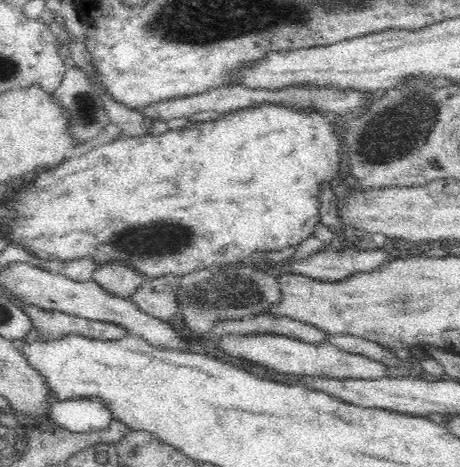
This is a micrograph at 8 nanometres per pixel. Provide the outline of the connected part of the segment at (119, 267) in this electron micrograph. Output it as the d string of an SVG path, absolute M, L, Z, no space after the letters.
M112 261L98 265L92 280L108 293L126 298L138 291L148 278L140 271L122 261Z

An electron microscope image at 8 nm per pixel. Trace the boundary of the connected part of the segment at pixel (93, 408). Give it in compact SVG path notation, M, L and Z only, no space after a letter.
M80 397L54 403L50 408L48 420L54 423L56 428L74 432L92 432L106 430L114 420L114 415L104 401L94 397Z

